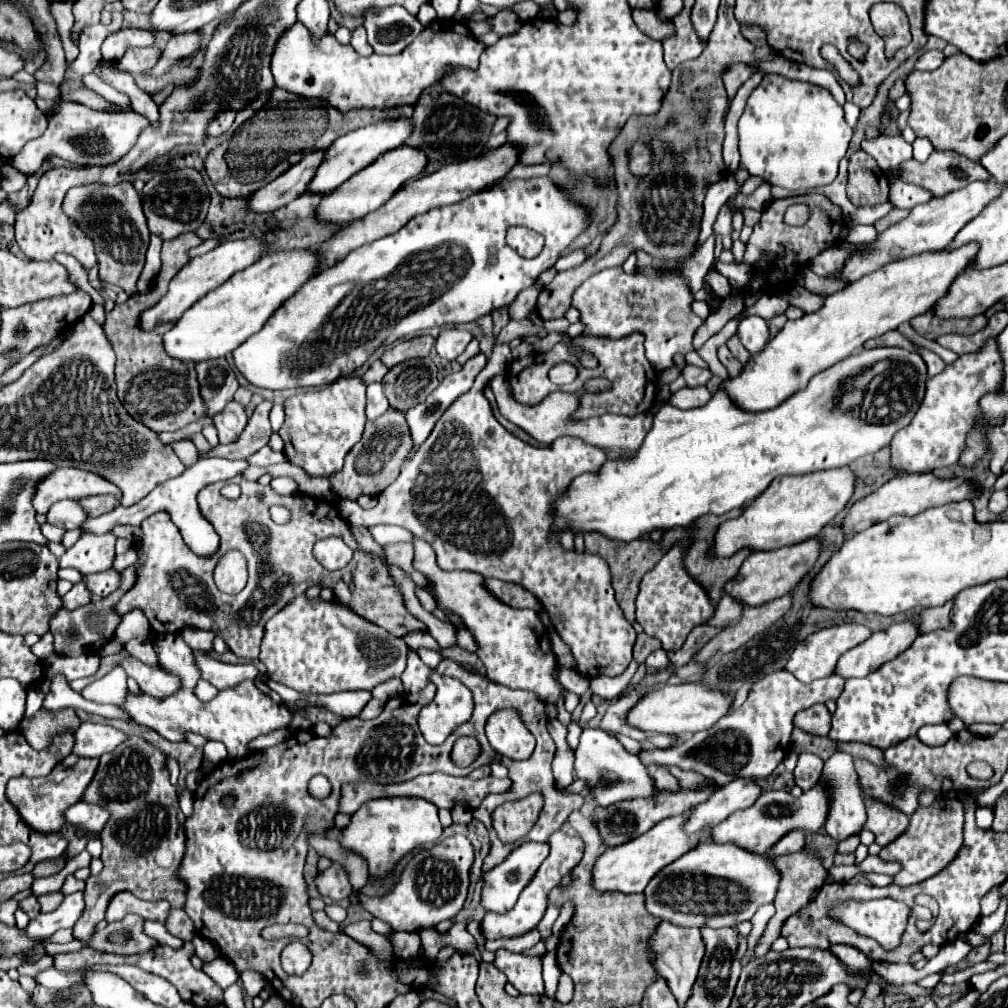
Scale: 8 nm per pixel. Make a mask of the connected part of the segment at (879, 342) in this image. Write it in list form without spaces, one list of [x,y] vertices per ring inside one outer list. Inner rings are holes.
[[[891,330],[875,340],[867,340],[867,344],[865,344],[865,348],[881,348],[881,346],[899,346],[909,352],[917,352],[917,346],[909,338],[905,338],[899,330]]]

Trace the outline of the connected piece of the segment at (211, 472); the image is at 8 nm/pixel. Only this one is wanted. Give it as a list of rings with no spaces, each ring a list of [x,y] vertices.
[[[205,458],[199,460],[197,464],[193,464],[191,468],[187,468],[181,476],[175,476],[167,482],[163,482],[159,488],[155,488],[155,492],[149,492],[149,496],[145,496],[143,500],[139,500],[133,506],[117,506],[111,512],[105,512],[97,518],[89,516],[83,524],[81,524],[81,532],[83,534],[107,534],[111,532],[117,524],[131,524],[131,526],[139,526],[147,516],[155,514],[157,510],[165,510],[171,514],[175,526],[181,530],[181,536],[185,540],[185,544],[189,546],[191,552],[195,552],[197,556],[213,556],[215,550],[219,548],[219,536],[215,534],[215,528],[211,528],[211,524],[201,516],[199,508],[197,508],[197,492],[199,488],[219,482],[219,480],[229,480],[237,474],[241,474],[247,468],[245,460],[223,460],[223,458]]]

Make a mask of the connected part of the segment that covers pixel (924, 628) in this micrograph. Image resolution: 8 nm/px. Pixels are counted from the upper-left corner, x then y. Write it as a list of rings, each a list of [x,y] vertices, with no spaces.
[[[949,600],[947,604],[943,604],[939,608],[925,608],[917,620],[919,634],[927,634],[927,632],[937,630],[937,628],[947,628],[951,624],[951,620],[949,620],[951,608],[953,608],[953,600]]]

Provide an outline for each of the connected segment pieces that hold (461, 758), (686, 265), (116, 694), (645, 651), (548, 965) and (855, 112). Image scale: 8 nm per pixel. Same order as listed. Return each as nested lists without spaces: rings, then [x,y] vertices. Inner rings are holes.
[[[461,736],[457,738],[457,742],[453,744],[451,750],[451,760],[457,766],[469,766],[475,762],[475,758],[479,756],[479,742],[473,736]]]
[[[715,236],[707,238],[707,242],[701,244],[701,248],[697,250],[697,254],[693,258],[681,262],[681,274],[685,274],[689,278],[689,288],[693,294],[697,294],[701,290],[703,278],[705,278],[711,262],[715,260],[713,258],[713,242],[715,242]]]
[[[115,668],[101,680],[83,688],[83,698],[95,704],[112,704],[121,706],[127,698],[127,672],[123,668]]]
[[[641,632],[641,634],[637,634],[637,644],[635,644],[635,650],[633,650],[633,660],[635,660],[637,664],[643,664],[645,658],[647,658],[651,652],[655,652],[657,648],[661,648],[659,640],[649,638],[647,634]]]
[[[547,952],[543,956],[543,980],[545,980],[545,994],[553,998],[555,988],[557,988],[557,980],[559,980],[559,966],[555,960],[555,952]]]
[[[847,102],[847,104],[844,104],[843,108],[845,111],[846,122],[853,130],[855,130],[860,116],[860,108],[857,108],[855,104],[849,104],[849,102]]]

